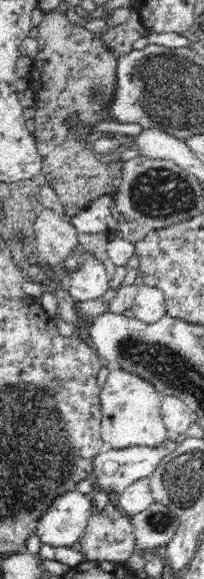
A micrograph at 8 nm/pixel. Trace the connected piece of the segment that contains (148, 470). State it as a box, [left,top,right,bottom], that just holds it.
[92,436,178,495]

